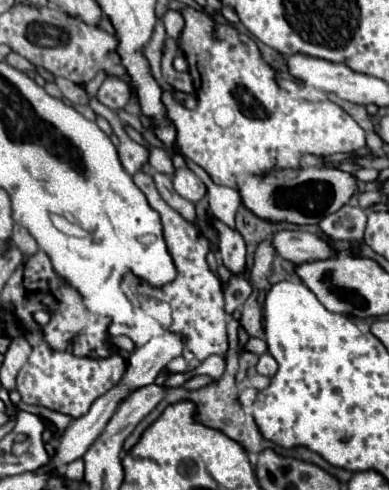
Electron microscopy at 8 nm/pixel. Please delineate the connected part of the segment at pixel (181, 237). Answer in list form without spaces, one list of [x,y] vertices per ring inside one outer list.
[[[136,173],[134,183],[140,187],[140,191],[146,195],[148,203],[160,213],[162,225],[164,225],[164,237],[168,243],[168,251],[172,251],[172,259],[178,269],[178,277],[160,287],[148,289],[148,305],[150,315],[156,317],[166,329],[184,335],[186,347],[204,361],[210,355],[226,355],[228,351],[228,337],[226,337],[226,313],[224,313],[224,295],[220,287],[220,279],[212,273],[208,267],[206,255],[210,251],[208,239],[202,235],[200,225],[196,221],[184,219],[178,211],[174,211],[156,191],[156,185],[152,183],[152,175],[148,173]]]

